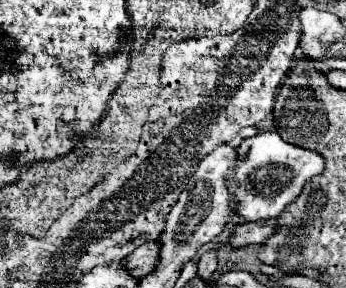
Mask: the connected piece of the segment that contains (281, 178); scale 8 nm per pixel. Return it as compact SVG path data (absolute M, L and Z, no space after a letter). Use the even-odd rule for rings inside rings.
M263 131L243 139L237 147L237 165L225 175L225 183L237 197L237 215L245 221L267 221L277 217L303 189L303 185L323 173L325 159L319 153L285 143L277 131Z

